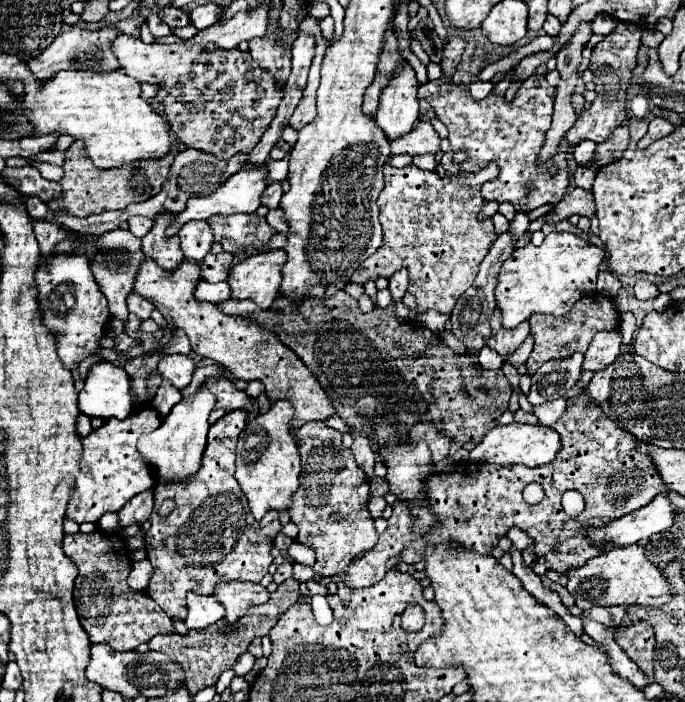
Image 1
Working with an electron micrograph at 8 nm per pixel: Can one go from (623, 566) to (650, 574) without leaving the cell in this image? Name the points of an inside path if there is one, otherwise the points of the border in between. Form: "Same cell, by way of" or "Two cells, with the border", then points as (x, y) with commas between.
Same cell, by way of (636, 575)

